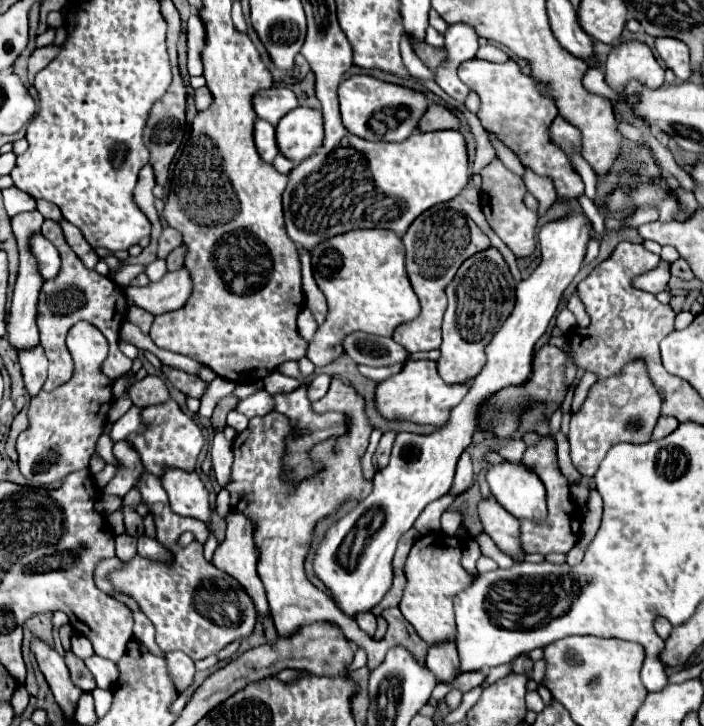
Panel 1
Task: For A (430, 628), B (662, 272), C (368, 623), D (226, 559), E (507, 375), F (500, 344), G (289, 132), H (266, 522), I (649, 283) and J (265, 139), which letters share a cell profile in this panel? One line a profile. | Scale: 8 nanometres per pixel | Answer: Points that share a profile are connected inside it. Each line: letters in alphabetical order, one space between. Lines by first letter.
A
B I
C
D
E F
G
H
J

